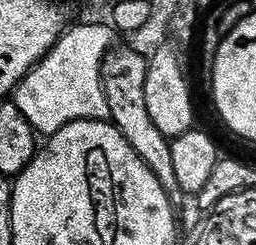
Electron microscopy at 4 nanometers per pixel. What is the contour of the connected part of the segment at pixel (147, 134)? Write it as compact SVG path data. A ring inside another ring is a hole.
M110 47L101 60L101 85L107 98L109 107L108 119L127 138L127 142L143 158L143 162L159 178L159 186L163 186L170 200L177 202L182 199L183 193L175 182L175 169L171 162L171 140L164 136L151 122L151 114L147 114L147 102L143 102L143 82L145 81L145 65L147 63L144 55L140 56L133 48Z

